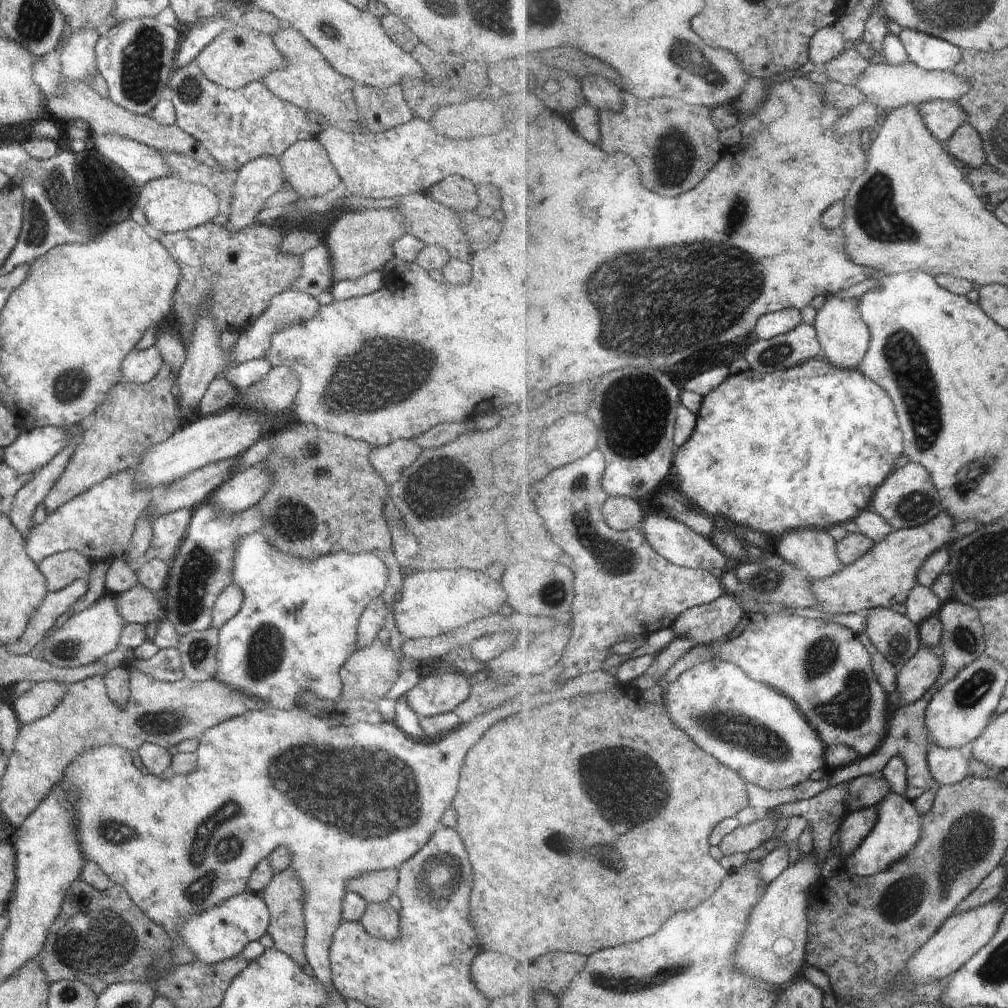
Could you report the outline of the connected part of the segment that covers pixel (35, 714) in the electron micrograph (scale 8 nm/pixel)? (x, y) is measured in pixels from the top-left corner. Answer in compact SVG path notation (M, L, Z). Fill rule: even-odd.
M40 682L32 685L22 696L14 700L14 713L21 725L32 724L38 718L48 716L62 701L69 686L60 682Z

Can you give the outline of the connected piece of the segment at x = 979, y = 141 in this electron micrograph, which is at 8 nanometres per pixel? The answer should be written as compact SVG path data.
M972 122L962 124L948 142L948 150L958 161L972 169L985 168L988 158L984 150L983 137Z

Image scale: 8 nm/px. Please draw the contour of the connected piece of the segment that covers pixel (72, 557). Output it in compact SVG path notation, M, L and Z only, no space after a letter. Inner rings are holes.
M68 550L50 555L38 564L38 569L46 578L48 592L61 590L74 580L88 579L92 562L76 550Z

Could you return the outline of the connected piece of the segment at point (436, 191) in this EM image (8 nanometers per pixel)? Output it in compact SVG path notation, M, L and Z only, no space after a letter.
M448 176L442 182L434 184L430 190L430 196L436 202L450 206L454 213L462 213L462 210L474 210L480 204L474 184L462 176Z

